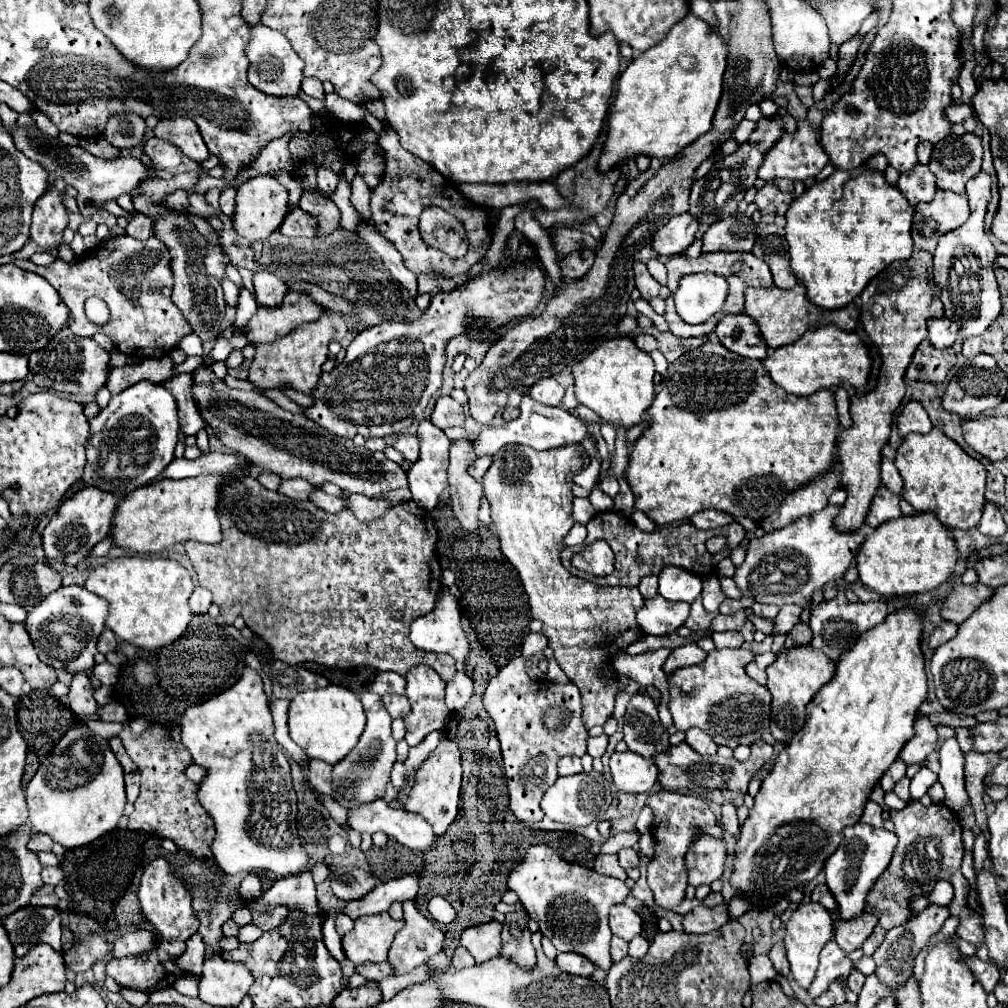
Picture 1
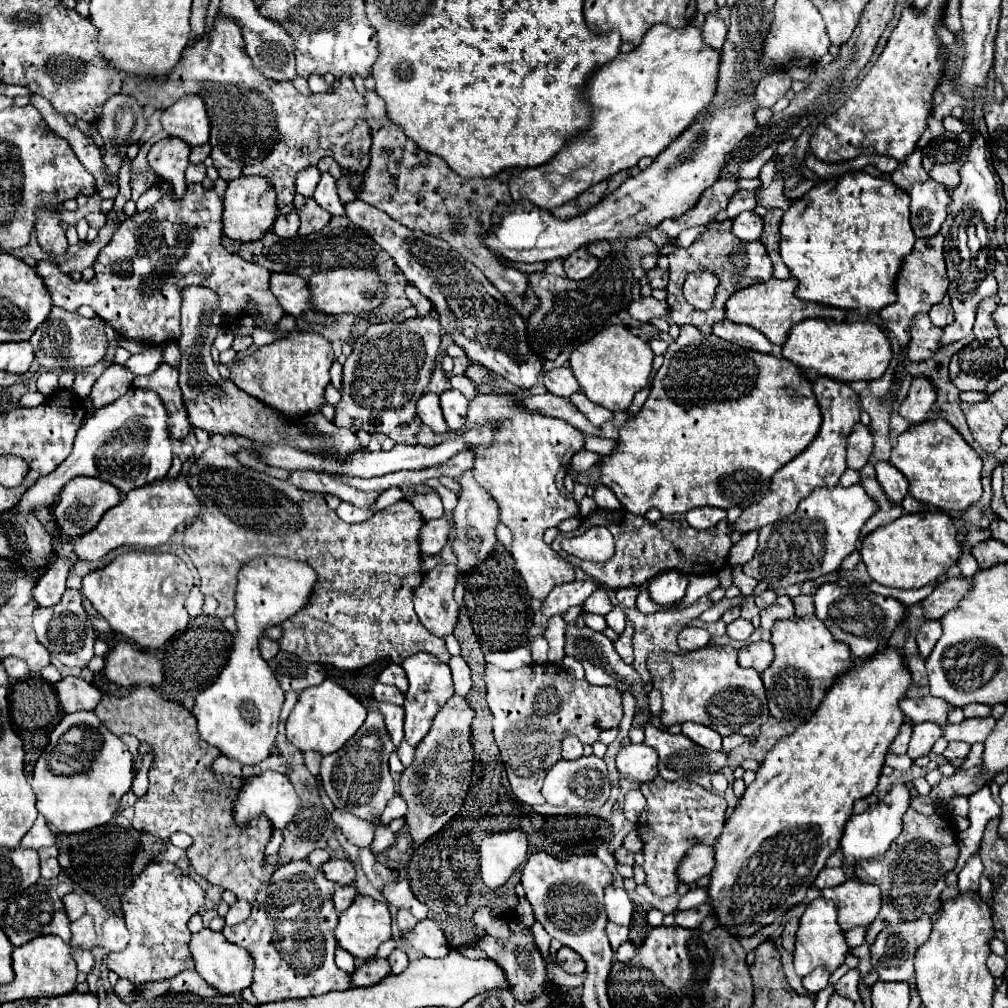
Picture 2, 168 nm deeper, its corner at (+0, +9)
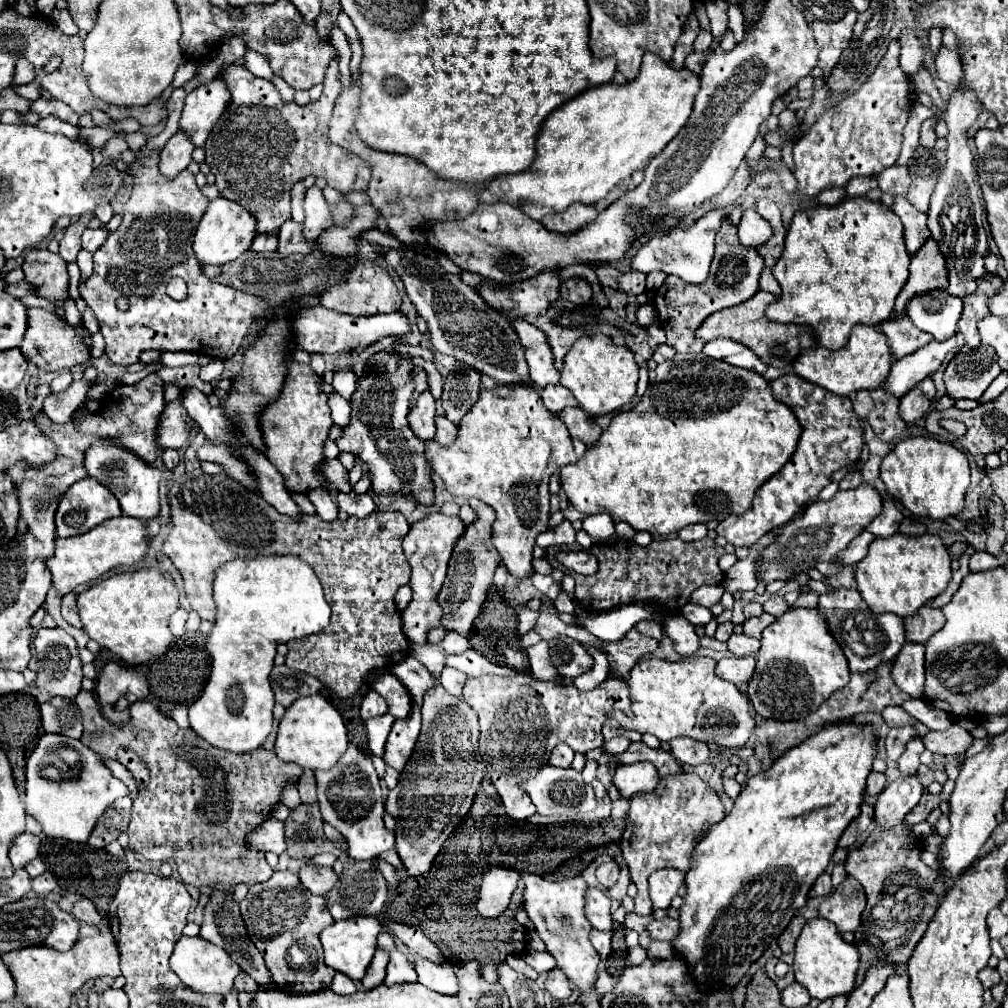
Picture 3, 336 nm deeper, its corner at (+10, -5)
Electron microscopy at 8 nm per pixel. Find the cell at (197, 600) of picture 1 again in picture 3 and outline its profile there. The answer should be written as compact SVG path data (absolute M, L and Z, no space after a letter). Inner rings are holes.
M178 608L170 616L170 630L174 636L182 636L186 632L186 618L188 618L188 612L184 608Z

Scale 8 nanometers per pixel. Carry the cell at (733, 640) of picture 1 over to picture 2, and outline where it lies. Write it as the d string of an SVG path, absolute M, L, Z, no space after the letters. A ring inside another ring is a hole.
M738 618L738 620L734 620L732 624L728 624L728 636L734 638L734 640L746 642L746 640L752 636L752 632L754 632L752 622L748 622L748 620L744 620L744 618Z

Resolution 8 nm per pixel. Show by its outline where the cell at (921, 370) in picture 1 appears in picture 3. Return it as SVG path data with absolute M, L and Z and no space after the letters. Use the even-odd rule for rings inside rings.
M898 318L898 320L890 320L884 324L882 328L884 336L888 338L888 346L890 346L890 352L896 360L908 356L908 354L914 354L918 348L926 346L932 338L930 334L918 330L910 318Z

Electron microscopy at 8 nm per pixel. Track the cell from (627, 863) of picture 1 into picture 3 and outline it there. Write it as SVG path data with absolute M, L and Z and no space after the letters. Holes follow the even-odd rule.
M610 860L610 862L604 862L604 864L596 870L596 878L598 878L598 882L600 882L604 888L610 888L612 884L616 884L618 872L620 872L618 864L616 864L614 860Z

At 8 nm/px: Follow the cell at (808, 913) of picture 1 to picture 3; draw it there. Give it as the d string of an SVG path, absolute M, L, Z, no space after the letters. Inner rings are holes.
M812 918L802 928L796 948L794 948L794 976L812 998L826 1000L838 994L850 994L854 990L854 976L858 970L858 950L852 944L846 944L838 934L836 926L824 918Z

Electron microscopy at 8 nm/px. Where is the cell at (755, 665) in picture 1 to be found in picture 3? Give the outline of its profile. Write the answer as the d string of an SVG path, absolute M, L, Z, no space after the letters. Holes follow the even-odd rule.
M732 656L718 662L716 674L728 682L734 682L738 688L742 688L752 678L754 668L756 668L756 660L752 656L744 656L744 658Z

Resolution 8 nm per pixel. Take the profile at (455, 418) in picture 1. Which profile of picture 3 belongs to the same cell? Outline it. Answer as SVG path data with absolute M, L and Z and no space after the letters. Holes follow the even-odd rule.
M436 416L436 436L434 440L440 442L442 446L448 446L454 442L454 438L458 436L458 426L454 426L446 416Z

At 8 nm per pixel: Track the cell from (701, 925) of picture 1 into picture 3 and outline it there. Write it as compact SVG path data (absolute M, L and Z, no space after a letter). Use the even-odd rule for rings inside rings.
M666 916L664 920L652 920L648 926L652 940L668 940L670 942L678 936L678 930L680 930L680 922L670 916Z

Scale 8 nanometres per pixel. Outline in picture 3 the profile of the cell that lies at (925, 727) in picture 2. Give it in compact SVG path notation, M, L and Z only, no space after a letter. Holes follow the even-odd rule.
M916 736L916 738L912 738L912 740L908 742L904 754L902 754L900 760L898 760L898 768L900 768L902 776L914 776L914 774L916 774L916 770L918 770L918 766L920 766L920 754L922 754L924 750L926 750L926 748L924 748L924 742L922 742L920 736Z

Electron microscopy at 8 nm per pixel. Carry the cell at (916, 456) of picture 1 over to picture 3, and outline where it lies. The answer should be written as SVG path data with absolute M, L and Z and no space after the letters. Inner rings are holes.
M914 436L900 440L890 450L890 454L882 460L880 478L886 484L886 492L900 500L914 516L946 520L950 516L958 516L966 506L964 494L970 484L970 466L958 448L934 438Z

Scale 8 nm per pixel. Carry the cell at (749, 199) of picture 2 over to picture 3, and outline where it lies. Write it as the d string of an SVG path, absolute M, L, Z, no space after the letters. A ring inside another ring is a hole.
M710 210L696 220L688 230L670 230L668 234L656 234L632 256L632 270L650 274L654 270L674 274L690 284L702 284L708 278L708 268L714 256L714 236L722 226L722 210Z

